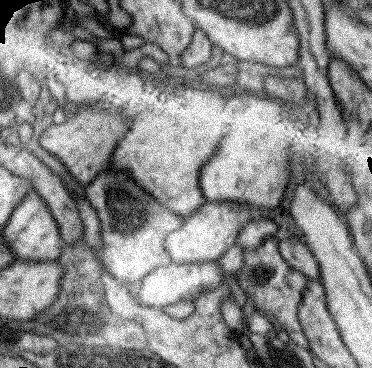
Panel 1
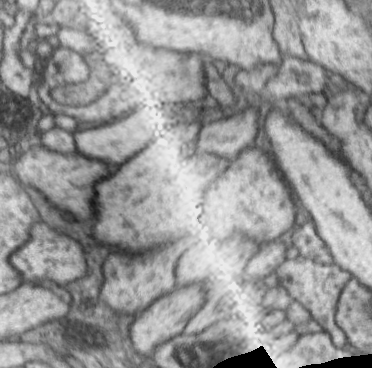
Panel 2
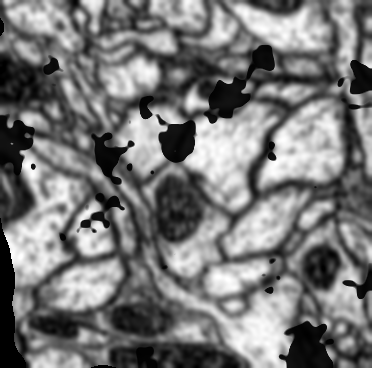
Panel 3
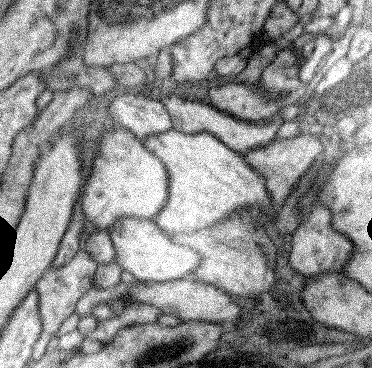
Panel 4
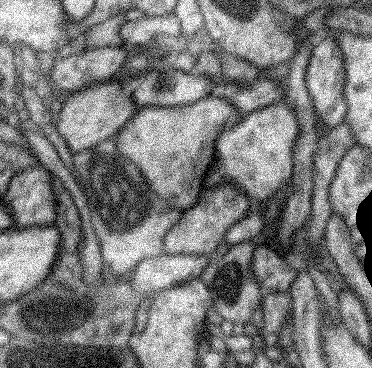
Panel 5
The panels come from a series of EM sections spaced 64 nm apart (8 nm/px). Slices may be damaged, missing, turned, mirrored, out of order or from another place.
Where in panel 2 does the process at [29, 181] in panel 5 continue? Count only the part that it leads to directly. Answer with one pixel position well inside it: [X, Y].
[52, 258]

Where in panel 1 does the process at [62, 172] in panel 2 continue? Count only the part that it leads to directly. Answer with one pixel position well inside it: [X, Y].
[84, 144]

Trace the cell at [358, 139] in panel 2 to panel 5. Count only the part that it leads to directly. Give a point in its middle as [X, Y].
[325, 77]

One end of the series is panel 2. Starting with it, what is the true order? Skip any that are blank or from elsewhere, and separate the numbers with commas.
2, 4, 1, 3, 5

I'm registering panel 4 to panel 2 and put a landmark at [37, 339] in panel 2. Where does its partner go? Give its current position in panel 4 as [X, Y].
[348, 347]

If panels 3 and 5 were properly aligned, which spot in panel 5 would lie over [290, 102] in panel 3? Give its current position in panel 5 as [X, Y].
[233, 109]

